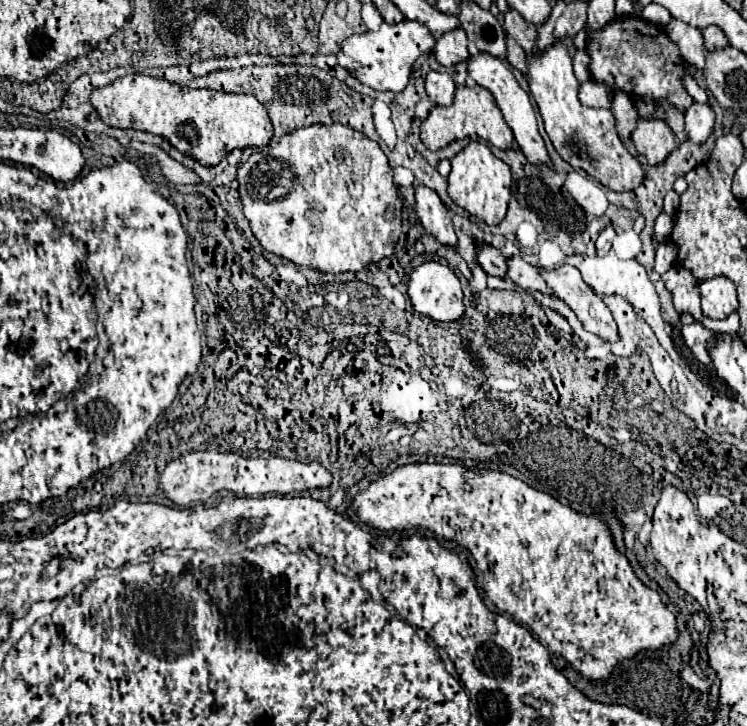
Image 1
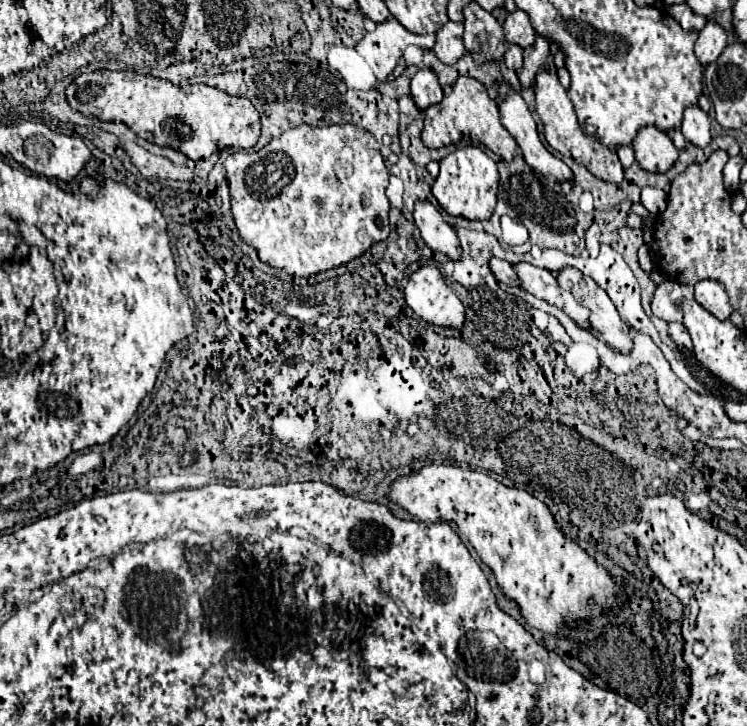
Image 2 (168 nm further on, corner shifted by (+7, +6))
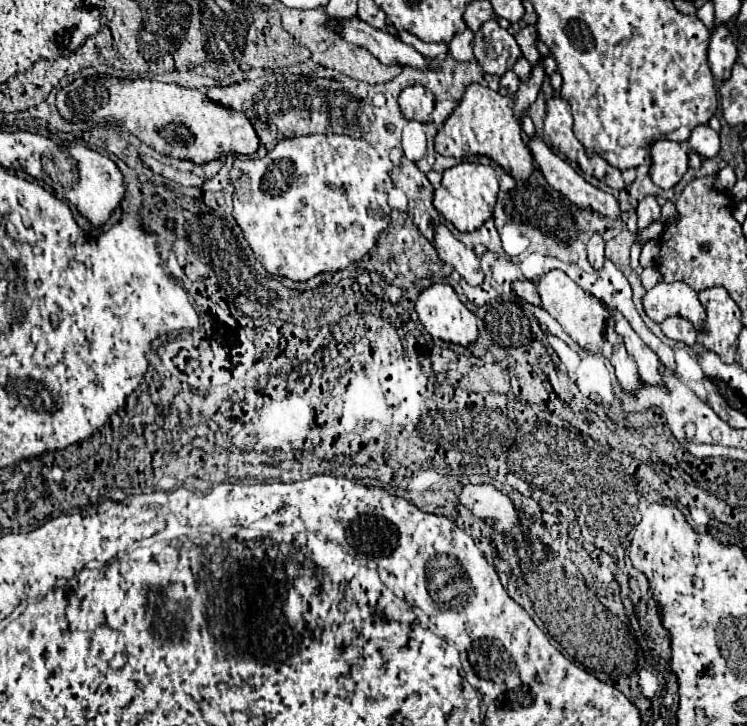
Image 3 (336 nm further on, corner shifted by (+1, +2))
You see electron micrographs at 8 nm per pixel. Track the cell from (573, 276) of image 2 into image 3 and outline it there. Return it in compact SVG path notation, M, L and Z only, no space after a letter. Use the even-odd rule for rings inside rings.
M619 318L617 324L615 324L615 332L621 334L625 338L625 346L627 346L627 352L635 358L635 362L639 364L639 374L641 374L641 380L645 384L651 384L651 386L661 386L665 388L663 384L663 378L661 378L661 372L659 372L659 356L647 348L643 344L643 340L635 334L635 330L629 326L629 322L625 318Z

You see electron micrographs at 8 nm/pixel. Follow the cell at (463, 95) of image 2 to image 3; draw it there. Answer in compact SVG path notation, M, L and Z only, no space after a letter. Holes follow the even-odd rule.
M539 62L537 66L533 66L529 82L523 82L523 84L533 84L533 88L521 86L515 94L509 94L509 96L493 92L491 88L485 88L481 84L471 84L465 90L457 110L445 120L443 128L437 132L435 150L441 156L453 156L453 158L487 156L493 162L497 162L509 176L525 182L535 170L533 166L535 160L529 146L521 138L521 132L523 132L521 116L523 116L523 110L527 110L535 102L543 78L545 78L545 72Z

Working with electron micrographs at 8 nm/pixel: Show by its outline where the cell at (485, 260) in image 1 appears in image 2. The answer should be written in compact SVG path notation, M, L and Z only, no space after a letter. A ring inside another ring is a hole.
M491 258L489 260L489 268L491 268L493 276L497 278L497 282L507 284L507 286L519 286L519 278L513 272L513 266L509 262L499 260L499 258Z

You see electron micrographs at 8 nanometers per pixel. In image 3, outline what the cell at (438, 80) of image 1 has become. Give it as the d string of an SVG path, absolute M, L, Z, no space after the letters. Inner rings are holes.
M409 86L399 94L397 102L399 102L399 110L401 110L403 118L417 120L417 122L431 122L429 114L433 110L435 100L427 88Z

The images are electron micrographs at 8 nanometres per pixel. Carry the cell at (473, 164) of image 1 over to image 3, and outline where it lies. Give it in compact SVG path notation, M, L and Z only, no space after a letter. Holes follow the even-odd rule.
M461 162L443 172L443 182L435 190L433 206L461 232L473 232L493 216L499 184L491 166L479 162Z

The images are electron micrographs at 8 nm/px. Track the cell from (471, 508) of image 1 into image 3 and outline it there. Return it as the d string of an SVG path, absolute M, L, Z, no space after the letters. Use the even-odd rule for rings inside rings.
M467 484L459 496L459 504L467 506L477 518L495 520L495 530L513 530L521 514L515 510L513 500L489 484Z

